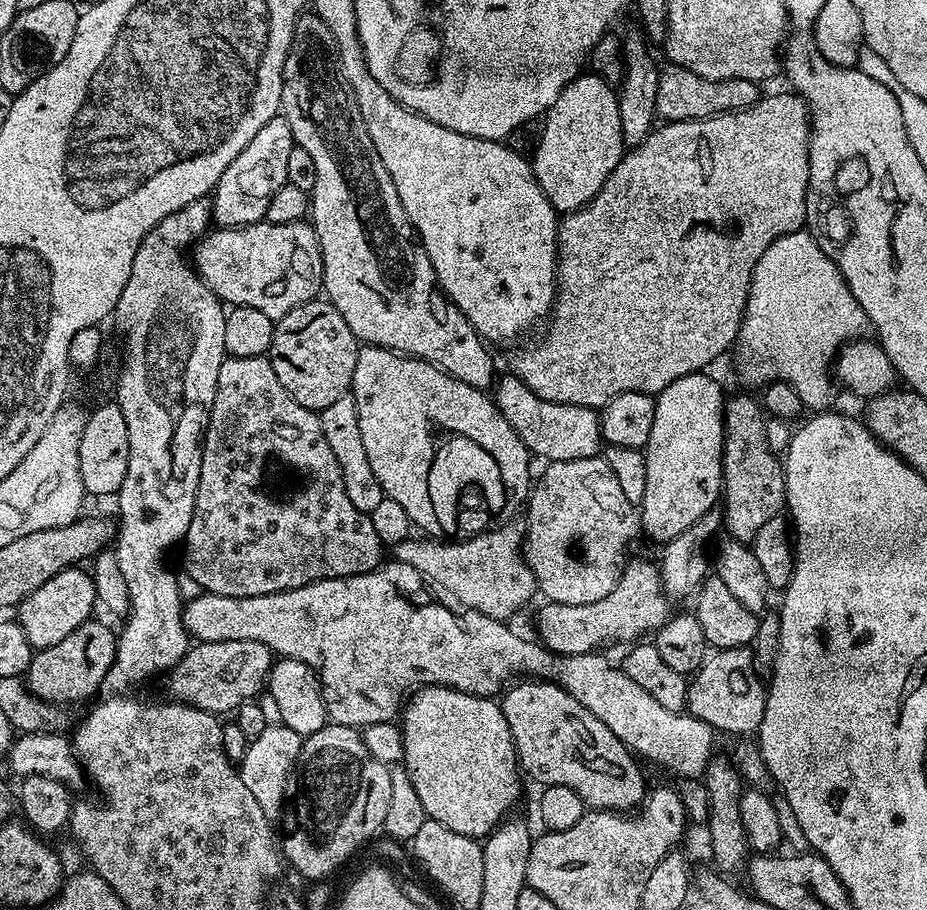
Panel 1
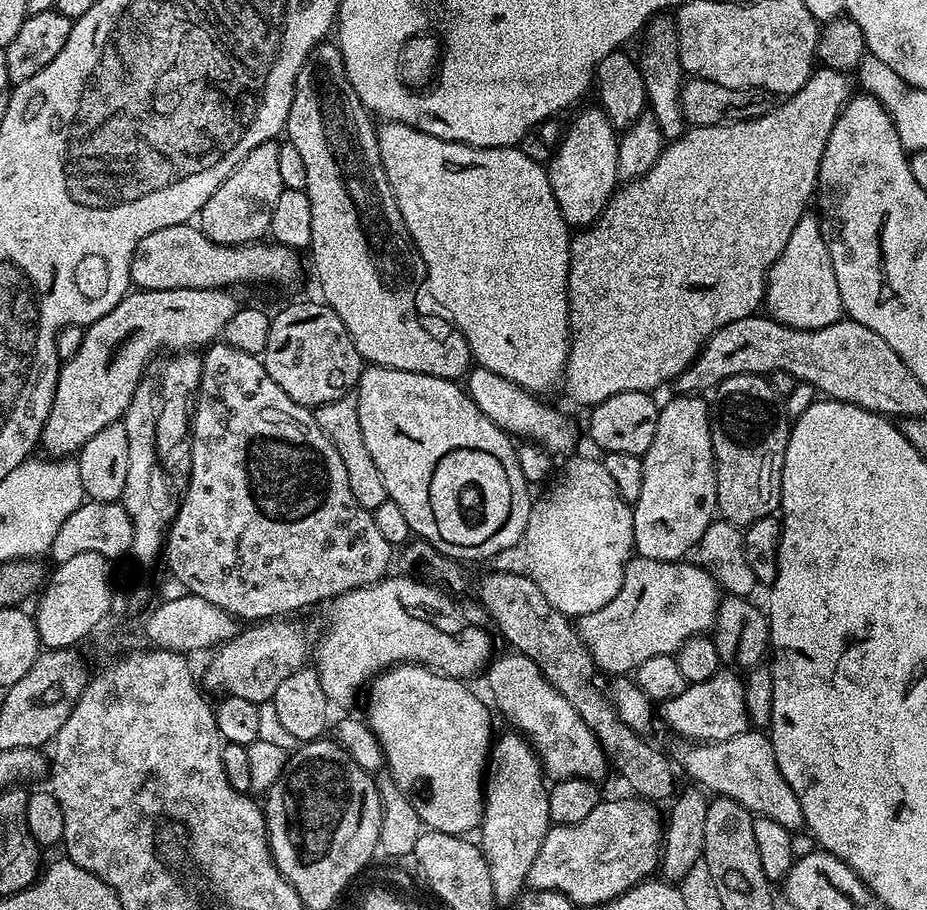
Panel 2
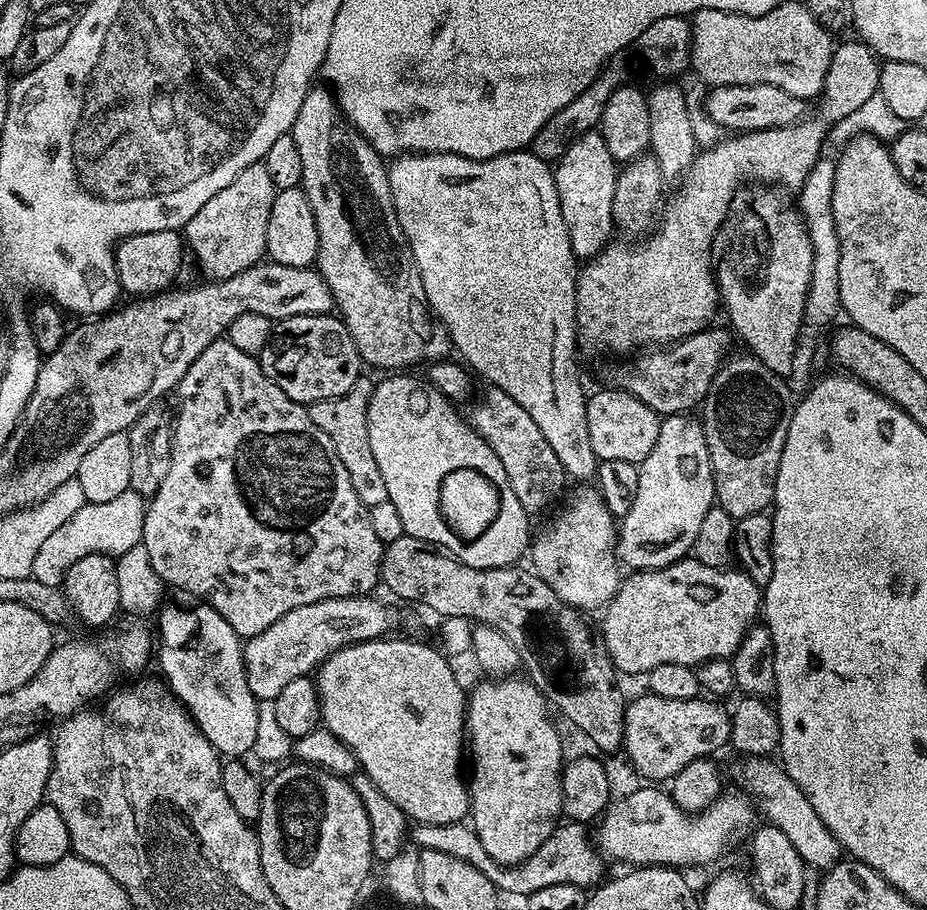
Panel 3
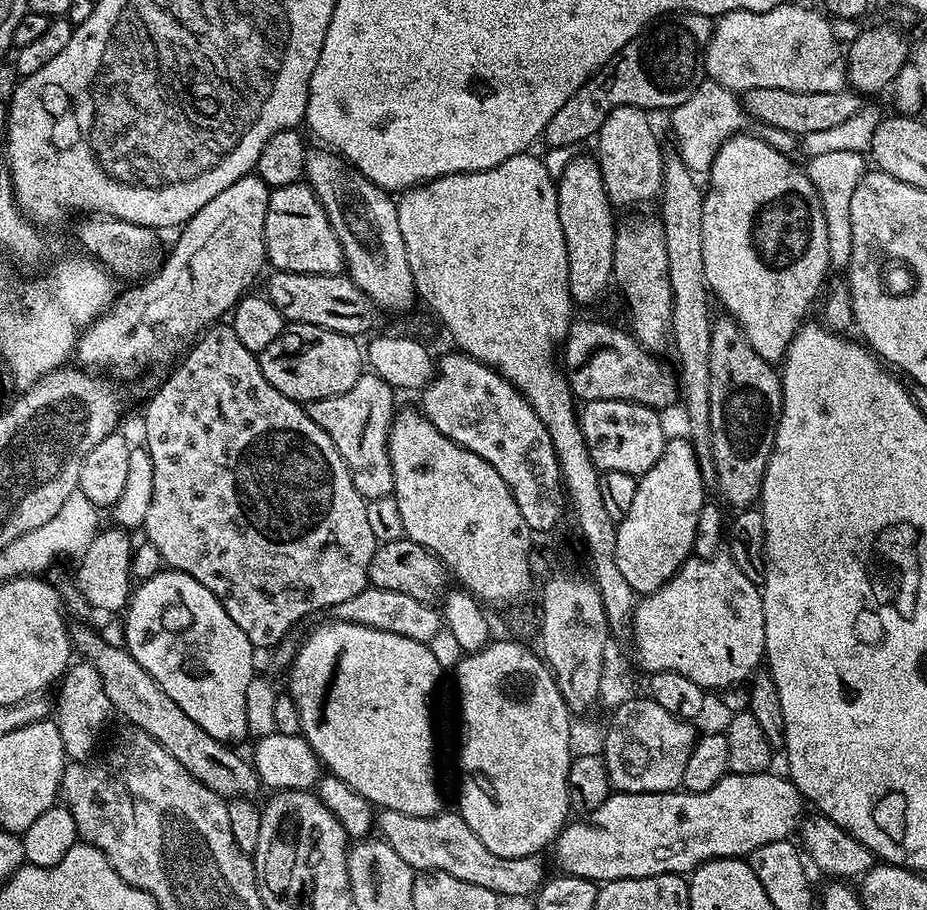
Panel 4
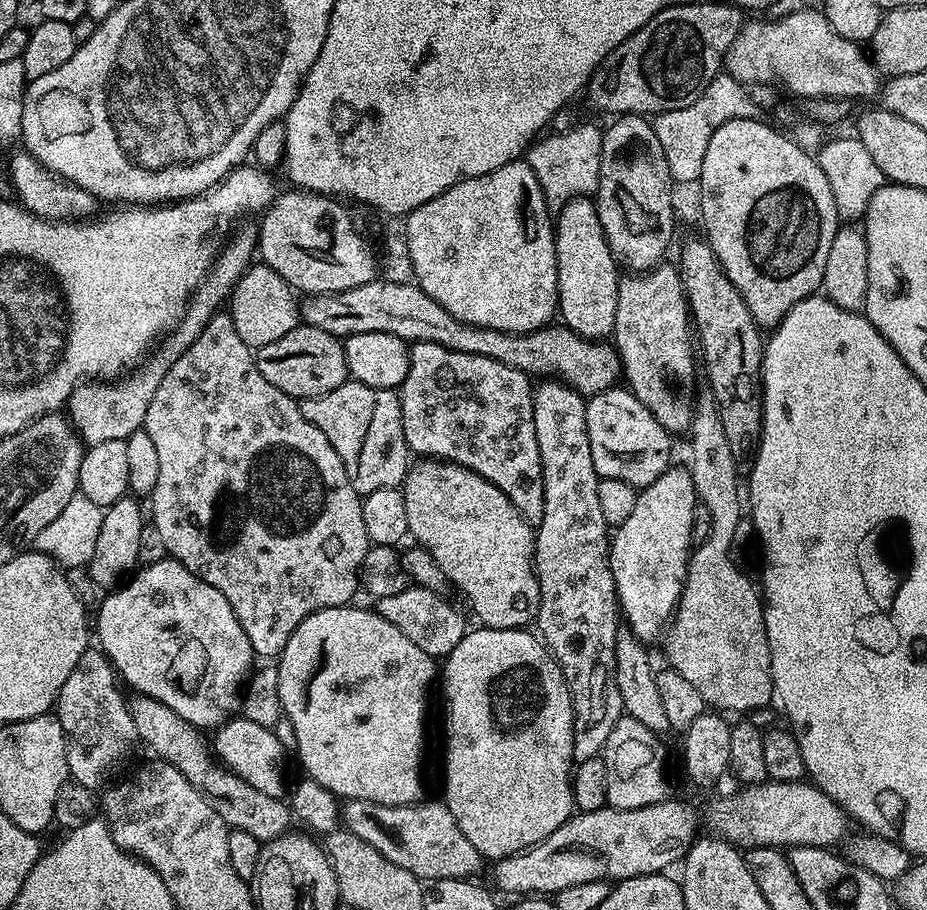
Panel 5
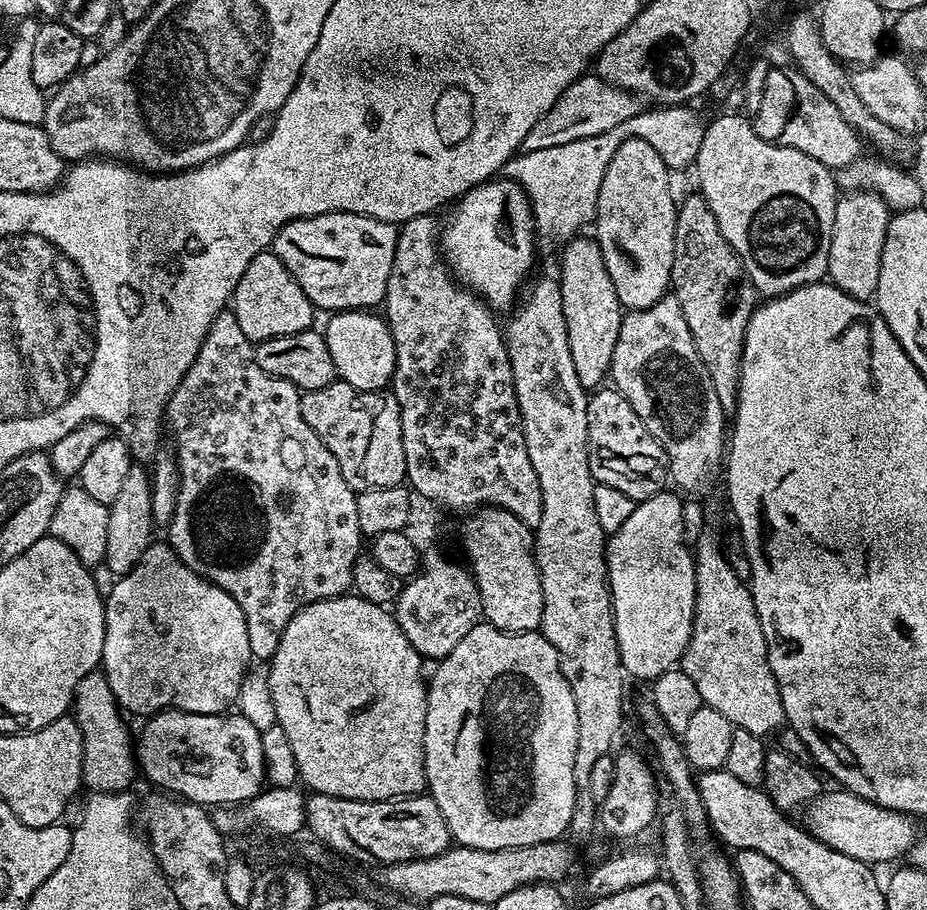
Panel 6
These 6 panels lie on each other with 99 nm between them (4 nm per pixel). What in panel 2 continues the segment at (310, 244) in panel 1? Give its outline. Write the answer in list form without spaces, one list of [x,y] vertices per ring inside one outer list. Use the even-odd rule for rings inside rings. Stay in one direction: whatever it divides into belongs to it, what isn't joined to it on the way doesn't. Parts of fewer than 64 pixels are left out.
[[[189,222],[178,226],[166,226],[162,230],[154,230],[154,234],[146,234],[146,238],[142,238],[142,242],[138,242],[138,246],[134,250],[134,258],[130,262],[130,278],[132,284],[140,290],[166,290],[167,288],[226,288],[232,290],[237,287],[235,284],[288,284],[291,280],[296,280],[300,276],[300,260],[296,256],[299,256],[297,249],[287,248],[285,244],[275,242],[219,244],[209,238],[195,223]]]

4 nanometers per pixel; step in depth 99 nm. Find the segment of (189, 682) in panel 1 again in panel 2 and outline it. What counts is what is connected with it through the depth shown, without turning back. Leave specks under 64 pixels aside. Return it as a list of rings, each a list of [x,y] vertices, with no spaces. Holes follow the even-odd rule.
[[[273,618],[241,627],[234,638],[219,645],[209,655],[213,656],[204,668],[203,687],[209,693],[246,698],[246,702],[257,706],[269,703],[278,685],[305,667],[307,660],[304,659],[310,656],[310,640],[308,644],[303,630],[290,621],[288,618]]]

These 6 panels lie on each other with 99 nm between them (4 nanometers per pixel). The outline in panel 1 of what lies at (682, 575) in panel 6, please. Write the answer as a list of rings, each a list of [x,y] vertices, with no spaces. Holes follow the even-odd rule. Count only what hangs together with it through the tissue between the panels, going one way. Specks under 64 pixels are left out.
[[[707,371],[691,372],[682,378],[678,378],[674,382],[670,382],[670,386],[666,386],[655,397],[656,409],[654,410],[654,427],[650,430],[650,438],[648,444],[642,449],[646,458],[646,494],[644,495],[643,504],[638,508],[638,520],[642,525],[642,532],[649,536],[652,540],[660,540],[659,542],[667,542],[682,534],[687,527],[698,522],[704,514],[713,509],[717,502],[721,499],[722,489],[724,486],[724,405],[726,403],[726,395],[720,389],[720,384],[712,376],[707,376]]]

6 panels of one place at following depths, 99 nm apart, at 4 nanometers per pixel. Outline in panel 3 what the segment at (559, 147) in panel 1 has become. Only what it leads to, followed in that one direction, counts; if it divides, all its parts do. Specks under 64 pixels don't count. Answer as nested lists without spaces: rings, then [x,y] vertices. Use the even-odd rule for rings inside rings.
[[[596,130],[582,134],[582,138],[575,140],[564,151],[562,158],[555,161],[554,175],[558,186],[558,202],[562,206],[562,222],[566,222],[566,230],[570,234],[570,246],[574,250],[577,261],[591,260],[613,239],[612,211],[614,210],[614,186],[616,185],[617,171],[618,162],[610,154],[606,142]]]

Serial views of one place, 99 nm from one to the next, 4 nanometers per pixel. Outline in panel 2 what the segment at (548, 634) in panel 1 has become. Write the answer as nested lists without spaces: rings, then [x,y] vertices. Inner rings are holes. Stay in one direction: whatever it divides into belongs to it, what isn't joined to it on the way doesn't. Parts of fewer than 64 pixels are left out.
[[[633,555],[625,566],[621,589],[614,598],[593,613],[579,617],[578,631],[588,653],[601,673],[635,673],[642,662],[677,653],[688,639],[707,633],[715,625],[716,611],[722,599],[722,589],[709,572],[695,563],[668,562]]]

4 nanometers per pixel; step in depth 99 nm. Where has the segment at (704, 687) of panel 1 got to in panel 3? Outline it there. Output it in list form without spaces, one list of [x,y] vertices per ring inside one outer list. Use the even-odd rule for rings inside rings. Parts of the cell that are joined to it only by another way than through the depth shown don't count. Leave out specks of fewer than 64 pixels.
[[[643,694],[644,696],[640,696],[637,700],[629,699],[627,701],[625,710],[624,710],[624,743],[622,745],[623,755],[628,755],[628,760],[630,763],[636,767],[636,772],[640,776],[645,776],[645,781],[648,782],[668,782],[671,781],[672,777],[678,774],[678,770],[682,770],[682,766],[687,766],[689,762],[694,762],[698,758],[702,758],[703,756],[711,757],[712,752],[716,752],[720,747],[727,745],[729,743],[728,735],[730,734],[730,726],[732,725],[729,713],[727,711],[724,712],[719,708],[717,701],[712,698],[697,698],[694,700],[679,700],[678,698],[658,698],[657,696],[651,694]]]

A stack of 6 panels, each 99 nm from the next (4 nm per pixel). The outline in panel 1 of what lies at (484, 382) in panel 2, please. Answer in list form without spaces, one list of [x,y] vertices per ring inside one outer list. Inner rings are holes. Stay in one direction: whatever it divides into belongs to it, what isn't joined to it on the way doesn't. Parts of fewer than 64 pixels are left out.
[[[503,376],[494,384],[496,405],[502,418],[510,422],[510,426],[533,457],[541,456],[542,461],[549,462],[590,458],[601,451],[603,436],[599,413],[595,409],[538,398],[538,394],[534,394],[534,390],[530,390],[530,386],[526,386],[517,376]]]

